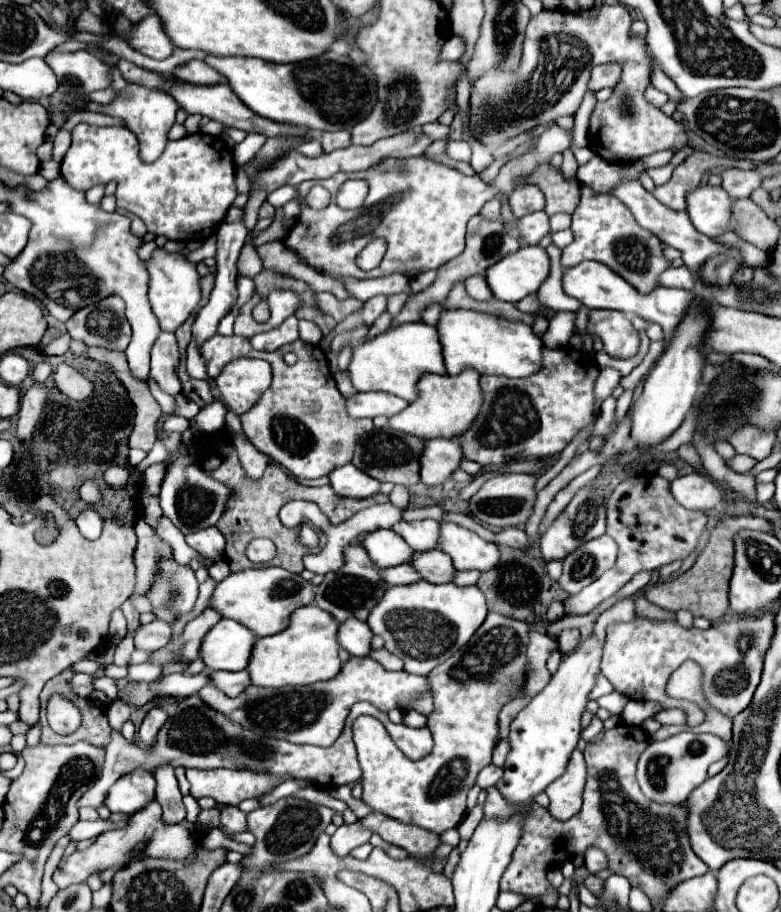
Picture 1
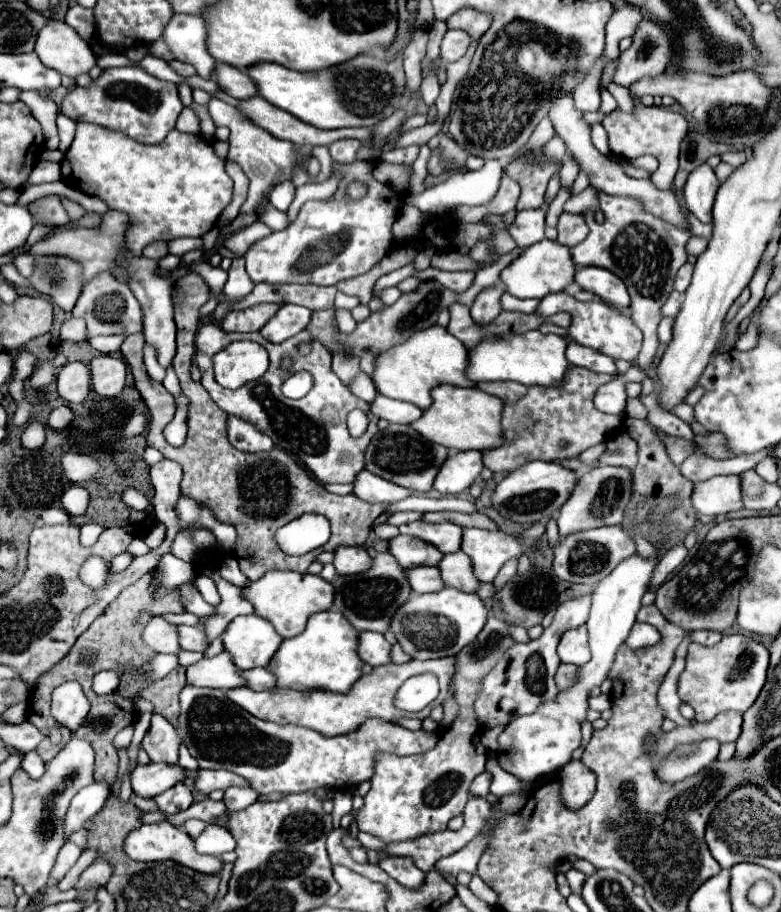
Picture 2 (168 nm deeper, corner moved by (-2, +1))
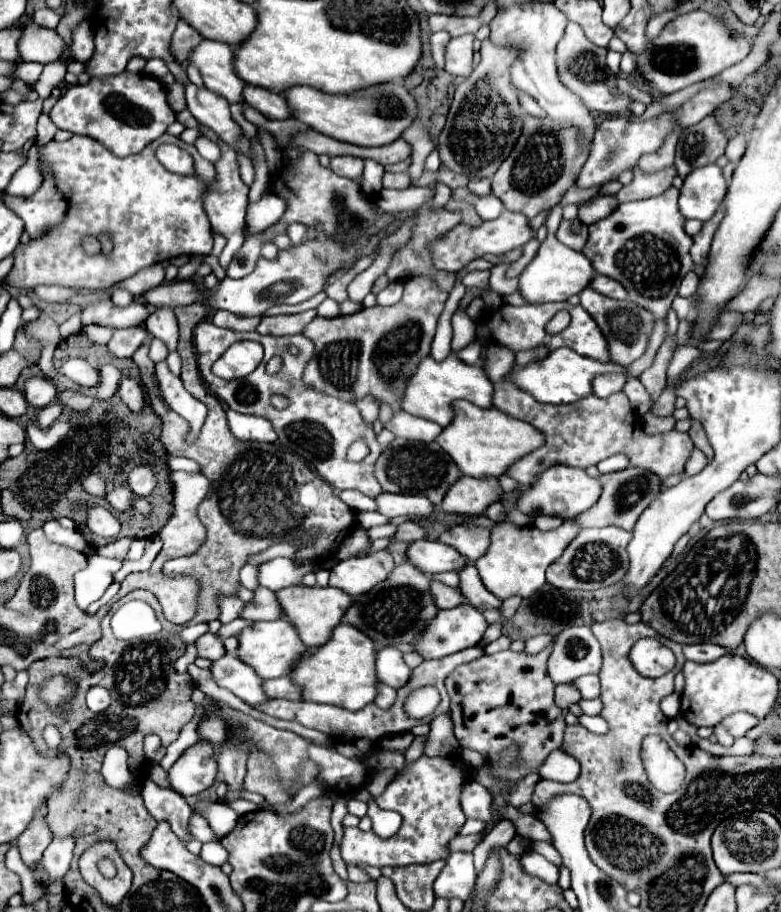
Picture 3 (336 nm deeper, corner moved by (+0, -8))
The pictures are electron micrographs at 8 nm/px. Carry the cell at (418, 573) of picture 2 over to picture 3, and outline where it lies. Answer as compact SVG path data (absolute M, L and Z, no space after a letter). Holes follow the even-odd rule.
M434 580L430 582L430 592L432 592L438 608L454 608L454 606L462 604L462 600L464 600L458 586L452 588L452 586L446 586L442 582L434 582Z

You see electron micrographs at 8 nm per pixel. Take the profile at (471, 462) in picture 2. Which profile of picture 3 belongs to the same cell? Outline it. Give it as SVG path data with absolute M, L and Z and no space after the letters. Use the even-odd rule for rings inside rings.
M462 476L454 486L450 486L440 508L458 516L482 516L492 502L500 502L502 498L504 490L496 480Z

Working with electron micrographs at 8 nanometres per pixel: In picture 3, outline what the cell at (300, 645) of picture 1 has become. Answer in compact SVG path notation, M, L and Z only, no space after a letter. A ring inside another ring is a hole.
M340 624L334 628L330 642L316 648L312 656L300 660L292 670L292 680L296 680L304 692L304 700L320 702L320 704L334 704L346 710L362 710L366 704L374 702L378 696L378 676L376 676L376 646L374 640L362 630Z

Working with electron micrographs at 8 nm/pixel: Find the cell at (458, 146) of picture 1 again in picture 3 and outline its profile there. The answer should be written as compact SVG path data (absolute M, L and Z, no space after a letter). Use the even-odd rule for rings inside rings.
M486 178L470 180L470 182L468 182L468 188L470 188L472 194L478 194L478 196L486 196L486 194L492 192L492 190L490 190L490 180L486 180Z

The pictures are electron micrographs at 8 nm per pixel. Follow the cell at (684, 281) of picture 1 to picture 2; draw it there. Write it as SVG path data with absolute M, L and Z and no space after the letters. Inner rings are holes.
M686 263L686 265L682 265L680 267L680 271L678 271L678 275L676 275L676 281L674 281L674 289L676 291L680 291L680 293L684 293L686 291L686 287L690 285L690 279L692 279L692 265L690 263Z

